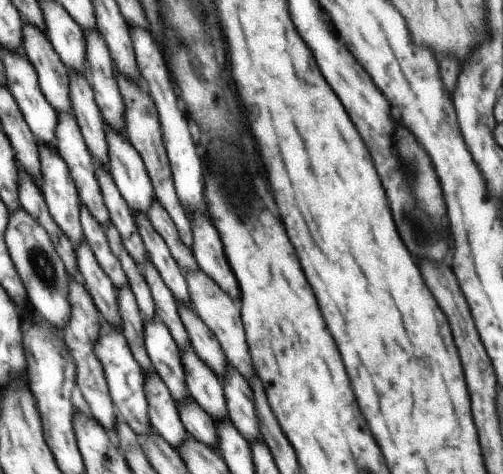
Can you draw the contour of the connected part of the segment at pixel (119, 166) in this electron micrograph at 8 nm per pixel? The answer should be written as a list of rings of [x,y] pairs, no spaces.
[[[105,121],[104,134],[108,151],[108,160],[105,165],[115,187],[133,214],[143,212],[146,215],[153,195],[142,157],[124,133],[120,134],[105,124]]]

